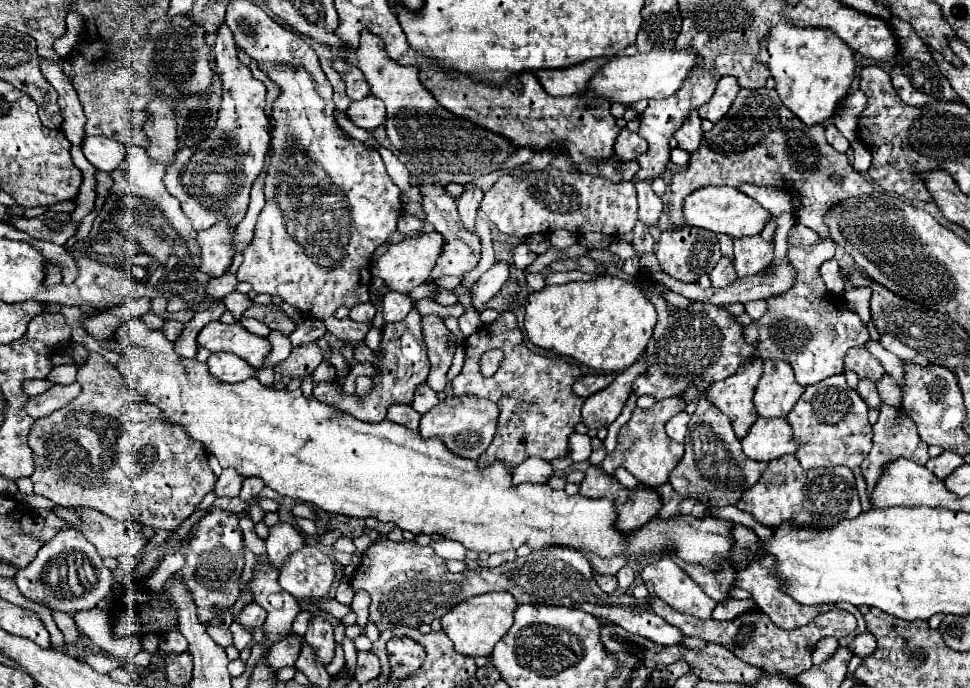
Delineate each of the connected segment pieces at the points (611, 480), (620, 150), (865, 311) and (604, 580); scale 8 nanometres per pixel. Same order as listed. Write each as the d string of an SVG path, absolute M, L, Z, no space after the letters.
M591 465L585 471L585 479L581 483L579 495L583 495L583 497L613 497L615 503L621 505L623 501L627 501L629 489L625 489L615 477L607 475L601 467Z
M623 127L617 137L617 143L615 143L615 153L623 161L633 161L639 155L643 155L645 151L647 151L647 141L641 139L637 133L631 133L627 127Z
M847 289L843 295L845 307L853 313L857 313L863 321L863 325L869 323L871 313L869 313L869 297L871 297L871 289Z
M595 575L595 581L599 585L601 591L605 593L613 593L617 589L617 579L615 577L609 577L609 575Z

